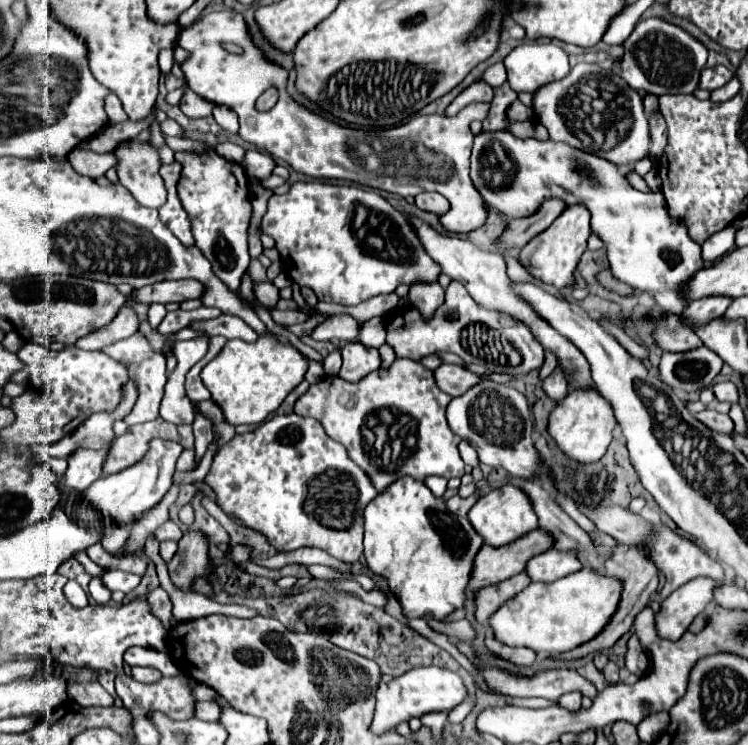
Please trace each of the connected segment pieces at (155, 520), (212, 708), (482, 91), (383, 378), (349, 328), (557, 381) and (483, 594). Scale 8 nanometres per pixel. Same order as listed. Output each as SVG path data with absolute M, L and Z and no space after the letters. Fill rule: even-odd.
M173 483L171 489L167 491L165 499L161 503L157 503L157 507L149 509L137 523L131 525L133 533L131 533L131 539L129 539L129 549L141 549L143 543L145 543L145 537L169 519L167 511L169 511L169 505L175 503L175 499L179 495L179 489L181 489L181 483Z
M199 701L197 703L197 719L203 719L203 721L215 721L219 717L219 707L211 701Z
M475 81L473 85L469 85L463 93L459 93L453 103L445 109L445 117L453 117L457 115L465 105L469 105L471 101L491 101L493 99L493 89L485 83L485 81Z
M395 359L391 367L373 371L359 383L347 383L341 377L321 379L319 383L311 385L307 393L295 403L295 413L317 419L331 439L343 443L349 451L349 457L367 471L375 489L381 493L387 485L403 475L411 475L417 481L423 481L429 475L439 475L445 479L463 475L463 459L457 449L461 437L449 429L445 419L445 409L449 401L451 397L435 385L431 369L425 369L421 363L413 363L413 359ZM383 449L391 449L391 459L387 465L377 467L377 453L381 455Z
M333 315L329 319L325 319L323 323L319 323L313 331L311 331L311 339L315 341L329 341L329 339L345 339L351 341L357 337L357 321L349 315Z
M559 367L543 381L543 391L555 403L561 401L569 393L569 389L567 389L567 377L565 377L565 373Z
M519 573L519 575L511 577L511 579L505 579L501 583L497 583L497 585L489 585L489 587L483 587L481 591L477 591L475 593L475 619L485 625L489 615L493 611L497 611L497 607L503 601L507 601L513 595L517 595L519 591L523 591L529 583L531 583L529 577L525 573Z

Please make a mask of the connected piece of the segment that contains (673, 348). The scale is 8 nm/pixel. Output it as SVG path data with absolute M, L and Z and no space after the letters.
M659 325L655 339L663 351L671 351L671 353L685 353L685 351L693 351L697 347L703 347L703 343L695 335L695 331L685 329L685 327Z

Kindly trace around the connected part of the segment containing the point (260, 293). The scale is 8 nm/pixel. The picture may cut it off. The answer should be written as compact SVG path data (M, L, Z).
M253 283L253 291L259 303L265 305L267 309L273 309L279 301L279 289L273 283Z

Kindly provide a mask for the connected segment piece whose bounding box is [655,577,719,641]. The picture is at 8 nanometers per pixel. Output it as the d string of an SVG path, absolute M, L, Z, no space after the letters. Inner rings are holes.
M697 577L673 591L659 607L655 615L657 635L663 639L677 641L689 627L689 623L703 613L709 601L713 601L713 587L719 583L707 577Z

